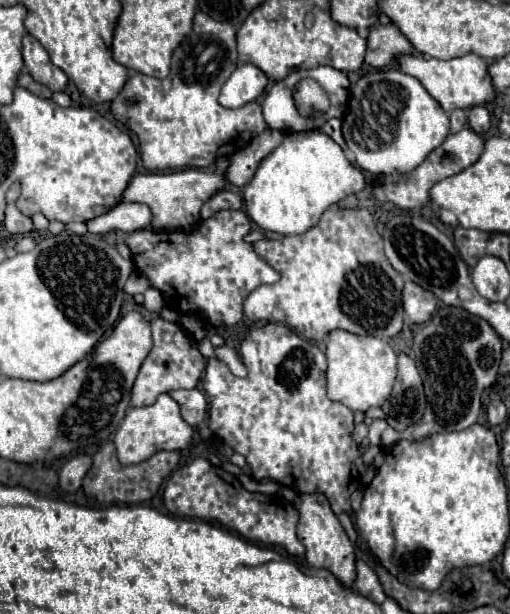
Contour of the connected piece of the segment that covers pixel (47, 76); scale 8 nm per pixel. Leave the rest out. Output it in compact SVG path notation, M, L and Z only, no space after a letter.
M26 34L24 40L22 40L22 56L24 56L24 66L28 68L30 76L32 76L36 82L40 82L40 84L44 84L44 86L54 86L54 84L56 84L58 88L50 88L52 92L64 90L64 86L68 84L66 74L50 62L48 52L46 52L46 50L42 48L42 44L40 44L34 36L30 36L30 34Z

